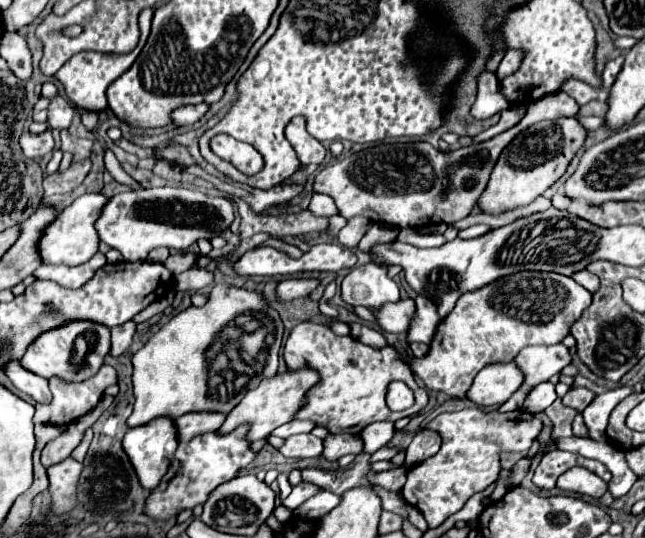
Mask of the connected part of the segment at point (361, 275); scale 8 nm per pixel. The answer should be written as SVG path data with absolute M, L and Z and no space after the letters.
M370 262L346 274L342 280L342 298L350 306L380 308L386 302L398 302L400 292L396 282L386 276L386 268Z

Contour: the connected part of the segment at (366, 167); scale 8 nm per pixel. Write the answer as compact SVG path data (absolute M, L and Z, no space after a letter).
M554 92L550 96L542 96L540 100L534 100L528 106L528 114L522 118L522 122L510 130L506 130L504 134L494 136L492 140L480 142L480 144L472 144L468 148L460 148L456 152L440 152L436 148L432 148L432 144L428 142L412 142L412 144L376 144L372 148L366 148L358 154L352 154L344 160L338 160L332 166L326 166L314 180L314 192L322 192L334 198L338 214L344 216L346 220L352 216L366 216L372 222L384 222L396 228L416 228L416 226L428 226L428 224L454 224L462 218L466 218L472 208L476 206L478 198L482 196L490 172L500 156L500 152L508 146L508 142L522 130L526 130L526 126L540 122L540 120L554 120L554 118L562 118L562 116L576 116L578 114L578 104L572 96L568 96L566 92Z

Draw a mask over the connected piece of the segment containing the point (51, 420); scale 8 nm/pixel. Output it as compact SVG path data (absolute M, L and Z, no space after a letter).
M102 366L96 376L78 384L66 384L64 380L50 380L52 402L36 404L34 422L44 424L70 424L78 416L86 414L98 404L104 390L116 384L116 370L112 366Z

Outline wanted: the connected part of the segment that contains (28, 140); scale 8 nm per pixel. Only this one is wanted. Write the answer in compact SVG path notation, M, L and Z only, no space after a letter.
M22 132L20 136L20 146L26 158L40 158L54 148L54 138L50 132L42 134L32 134L32 132Z

